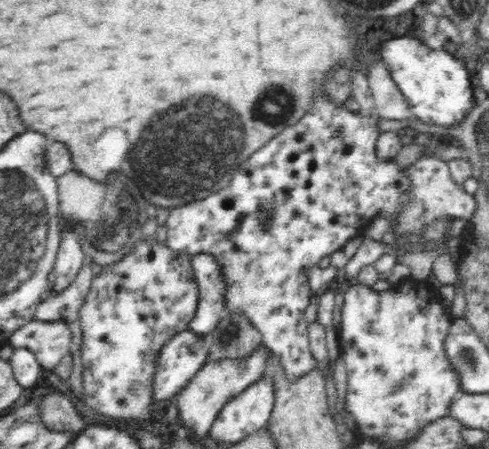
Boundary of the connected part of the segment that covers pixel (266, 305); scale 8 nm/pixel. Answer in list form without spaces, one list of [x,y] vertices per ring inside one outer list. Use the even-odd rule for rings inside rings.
[[[356,70],[355,74],[353,74],[353,80],[350,80],[350,86],[352,89],[351,96],[357,101],[357,105],[360,107],[359,111],[347,109],[347,106],[337,106],[333,100],[329,100],[325,96],[323,83],[317,80],[315,85],[312,86],[312,104],[309,105],[308,112],[303,114],[302,118],[299,118],[295,124],[283,128],[275,138],[268,140],[263,145],[263,148],[260,148],[245,162],[242,162],[230,178],[228,184],[221,190],[211,193],[209,197],[203,200],[194,200],[182,207],[171,209],[165,223],[167,226],[165,243],[171,249],[172,254],[187,255],[189,259],[197,255],[207,255],[212,262],[215,262],[216,268],[219,270],[219,276],[224,282],[225,314],[229,316],[245,316],[250,321],[252,327],[260,333],[263,346],[275,353],[275,357],[278,358],[279,362],[282,362],[283,368],[286,369],[287,375],[290,376],[300,376],[301,373],[316,369],[318,365],[318,362],[316,362],[316,359],[310,352],[305,310],[315,300],[312,292],[328,290],[333,287],[333,280],[338,269],[332,265],[329,265],[327,268],[321,268],[317,264],[325,256],[341,251],[347,242],[357,237],[359,229],[373,221],[376,217],[385,217],[389,221],[391,218],[395,218],[396,210],[399,209],[399,196],[408,188],[408,182],[404,180],[403,169],[399,168],[395,160],[379,161],[375,157],[375,144],[381,132],[378,128],[379,116],[374,113],[376,107],[366,72]],[[260,215],[265,216],[263,221],[258,218]]]

